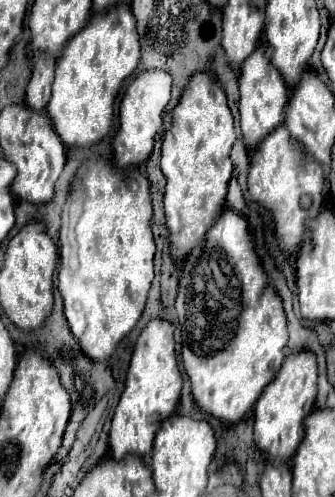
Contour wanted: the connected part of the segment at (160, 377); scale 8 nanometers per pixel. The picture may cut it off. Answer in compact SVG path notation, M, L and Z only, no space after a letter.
M150 320L150 324L140 334L134 356L126 376L126 388L114 410L110 426L110 452L114 460L126 456L148 456L152 452L152 442L158 426L176 412L182 390L182 374L178 370L174 352L174 326L166 320Z

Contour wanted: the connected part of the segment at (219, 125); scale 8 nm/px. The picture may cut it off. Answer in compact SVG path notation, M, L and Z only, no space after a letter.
M194 74L172 112L172 126L162 142L162 172L168 180L164 194L166 230L170 240L170 256L184 260L194 246L202 246L206 230L216 222L226 206L228 182L232 178L230 150L234 142L234 118L226 102L226 94L210 74Z

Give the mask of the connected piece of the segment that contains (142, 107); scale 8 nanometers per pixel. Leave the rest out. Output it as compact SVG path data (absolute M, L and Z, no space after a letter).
M148 70L138 74L134 82L128 86L122 102L120 102L120 128L118 134L112 142L114 146L114 166L118 168L130 168L148 162L154 144L156 144L156 134L162 128L162 118L166 104L170 100L170 84L172 76L162 70Z

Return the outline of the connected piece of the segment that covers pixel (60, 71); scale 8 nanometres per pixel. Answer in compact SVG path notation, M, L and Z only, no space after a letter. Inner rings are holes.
M128 2L114 6L114 10L110 8L108 12L92 14L90 22L80 30L80 34L76 34L66 44L62 58L56 62L56 80L52 84L52 98L46 110L54 124L56 134L68 148L90 148L110 132L114 116L114 100L118 96L118 90L122 88L122 82L138 66L138 60L140 60L140 42L136 34L136 18Z

